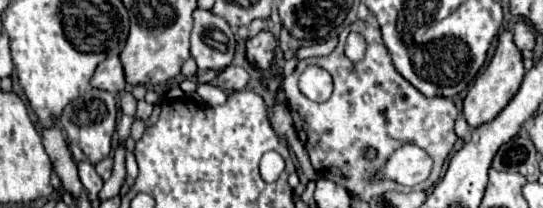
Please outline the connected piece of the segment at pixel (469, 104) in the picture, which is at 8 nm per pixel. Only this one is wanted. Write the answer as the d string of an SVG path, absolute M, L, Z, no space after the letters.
M502 32L500 38L498 38L498 48L496 48L496 54L494 58L490 60L486 72L482 76L476 78L474 86L468 90L466 98L464 98L464 118L468 122L468 126L474 130L490 120L494 120L506 106L508 102L514 98L514 94L518 92L520 84L522 84L522 78L524 78L526 70L522 66L522 54L520 50L514 46L514 40L512 40L512 32Z

